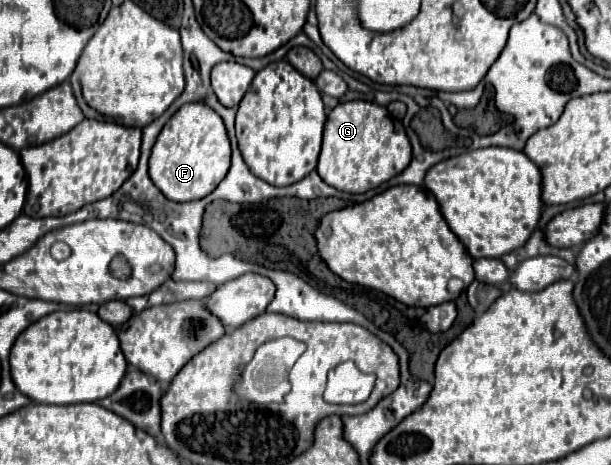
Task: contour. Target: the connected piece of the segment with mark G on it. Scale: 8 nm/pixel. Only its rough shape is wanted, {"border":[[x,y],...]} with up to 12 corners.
{"border":[[383,105],[327,115],[317,173],[365,193],[399,175],[411,143]]}

